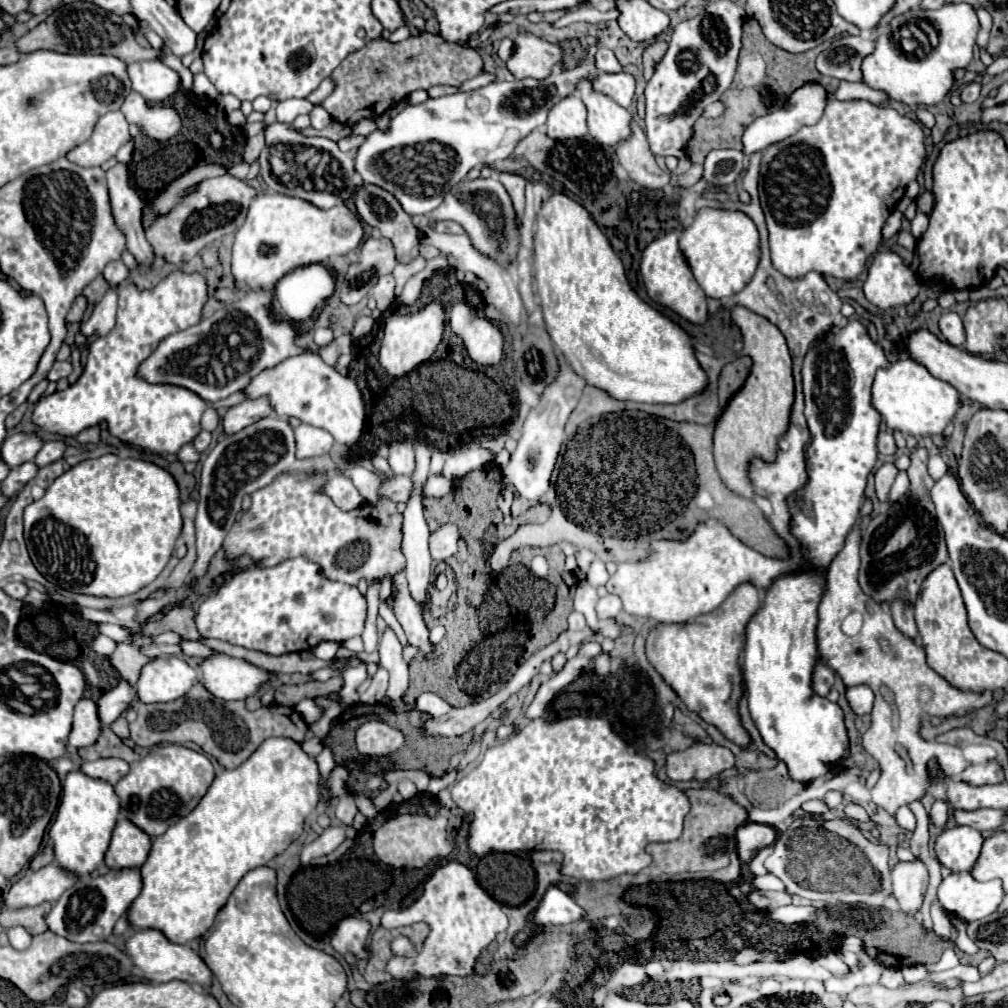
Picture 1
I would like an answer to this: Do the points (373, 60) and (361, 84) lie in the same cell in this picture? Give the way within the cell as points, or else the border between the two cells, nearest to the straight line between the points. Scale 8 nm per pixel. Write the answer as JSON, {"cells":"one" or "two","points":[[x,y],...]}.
{"cells":"one","points":[[369,73]]}

